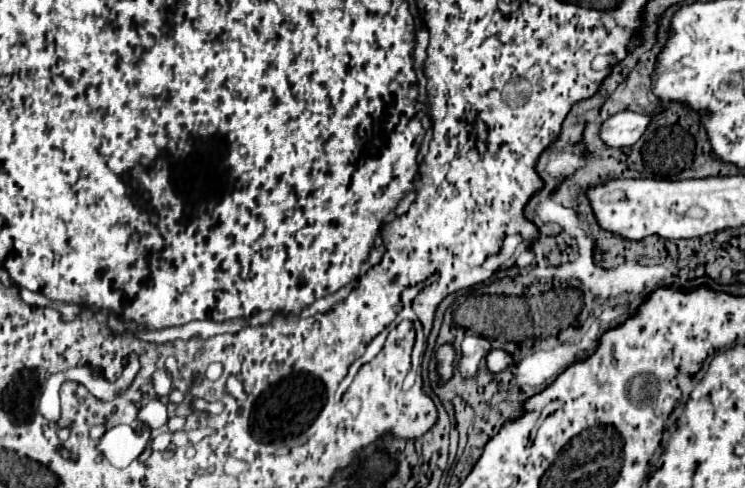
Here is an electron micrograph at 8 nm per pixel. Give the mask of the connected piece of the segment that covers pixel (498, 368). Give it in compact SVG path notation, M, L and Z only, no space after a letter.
M493 349L493 351L489 351L489 355L487 355L487 365L489 365L489 369L491 369L493 373L501 373L501 371L513 363L513 357L504 350Z

